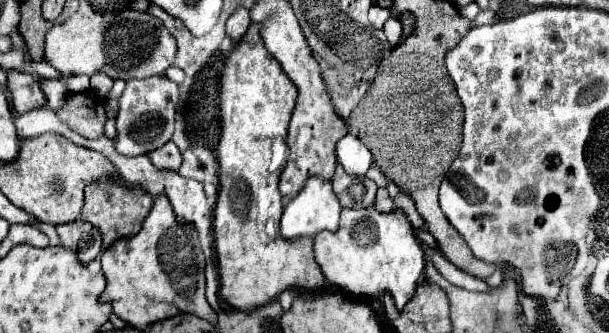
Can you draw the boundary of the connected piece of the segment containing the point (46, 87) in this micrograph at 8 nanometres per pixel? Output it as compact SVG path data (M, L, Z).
M36 77L36 81L40 83L42 91L46 93L46 99L48 99L50 109L52 109L52 111L54 111L54 109L56 109L56 111L62 109L62 103L64 103L66 97L70 95L68 87L66 87L64 83L58 83L58 81L46 81L46 79L40 81L40 77Z

